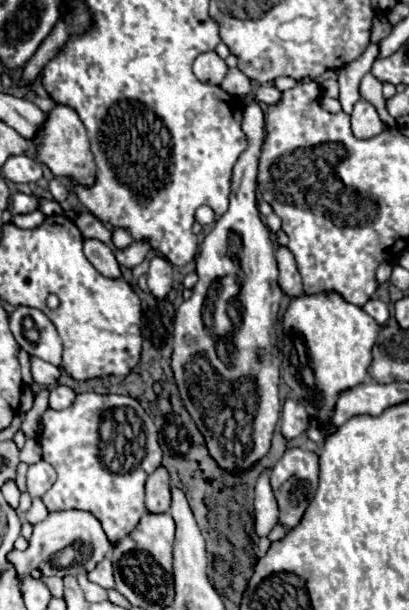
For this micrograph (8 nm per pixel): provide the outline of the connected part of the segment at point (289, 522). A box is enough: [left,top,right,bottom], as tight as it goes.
[271,448,319,528]

